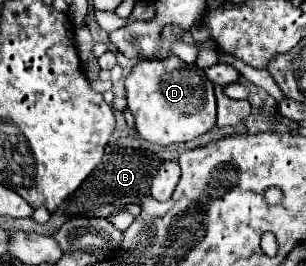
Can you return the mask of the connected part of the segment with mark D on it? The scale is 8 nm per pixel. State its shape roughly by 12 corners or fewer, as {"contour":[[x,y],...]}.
{"contour":[[177,56],[125,80],[135,130],[151,144],[215,126],[213,82]]}

